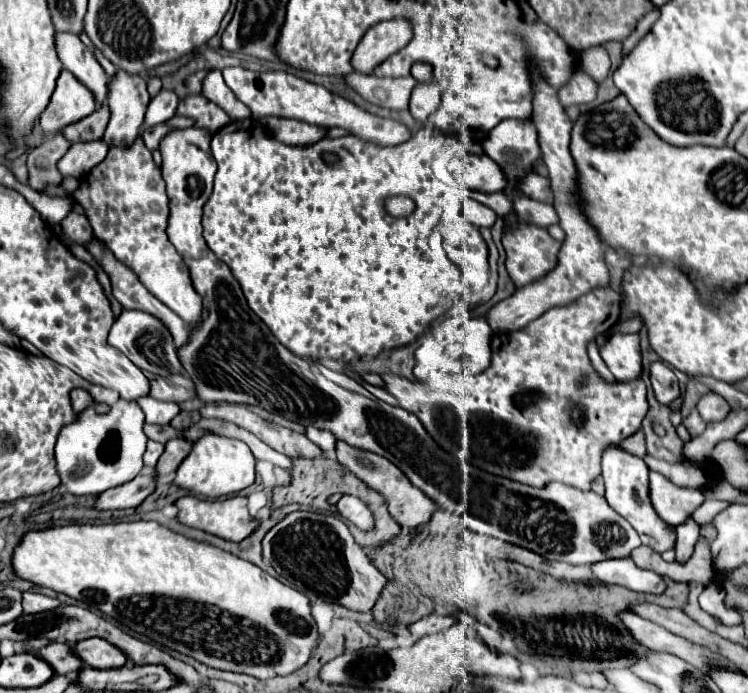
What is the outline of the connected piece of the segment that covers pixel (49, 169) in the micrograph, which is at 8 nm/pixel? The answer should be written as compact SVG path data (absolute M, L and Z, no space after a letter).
M63 133L47 139L43 145L37 145L29 151L27 167L29 167L29 185L39 191L49 183L59 183L61 175L57 171L57 161L71 149L71 143L63 137Z

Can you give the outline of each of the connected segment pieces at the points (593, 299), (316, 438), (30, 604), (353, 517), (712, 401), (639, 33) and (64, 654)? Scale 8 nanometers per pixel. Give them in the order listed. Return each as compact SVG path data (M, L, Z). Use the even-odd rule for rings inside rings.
M611 287L609 289L593 289L589 295L579 297L571 305L549 309L539 319L531 321L523 329L517 329L515 333L495 337L495 345L491 349L491 365L483 373L479 373L479 375L451 375L447 387L437 387L437 383L440 385L441 382L441 367L434 367L434 360L430 360L430 356L417 356L418 358L415 356L416 364L413 368L413 375L418 381L409 381L409 379L403 379L403 377L397 377L397 375L387 375L385 377L385 387L383 387L383 391L385 391L383 397L389 399L389 395L391 395L391 405L397 405L401 409L407 409L407 411L415 413L419 417L419 421L425 425L425 429L431 433L431 437L445 451L449 451L453 455L459 455L459 457L465 457L469 463L473 463L479 469L485 469L489 473L503 475L503 477L509 477L509 479L515 479L515 481L521 481L521 483L527 483L527 485L533 485L533 487L543 487L551 481L559 481L559 483L567 483L571 487L577 487L581 491L589 491L591 481L601 473L601 453L603 453L603 449L609 443L619 443L619 441L627 439L629 435L633 435L641 427L641 421L645 419L647 409L649 409L649 405L647 405L647 387L641 379L637 379L633 383L613 383L613 385L609 385L609 383L605 383L603 379L597 377L597 371L591 367L591 361L587 357L589 342L594 341L597 336L607 331L607 321L609 321L609 329L611 329L617 323L619 313L621 313L621 295L617 291L613 291ZM419 381L426 382L429 387L419 385Z
M307 427L305 433L313 443L317 443L325 453L333 453L335 451L335 437L329 431L321 431L317 427Z
M23 593L23 613L43 613L55 609L57 605L59 605L57 599L39 593Z
M343 495L337 503L337 511L341 513L341 517L349 519L351 523L355 523L361 529L371 529L373 527L373 515L371 515L369 507L359 497Z
M707 393L707 395L703 395L703 397L699 399L699 403L697 403L697 409L699 409L699 415L701 415L701 419L703 419L705 423L723 421L723 419L729 415L729 411L731 411L729 403L727 403L721 395L717 395L717 393Z
M657 8L648 13L645 17L639 20L634 31L622 42L623 57L628 55L637 43L651 30L651 27L660 16L660 9Z
M49 643L47 647L39 649L37 655L53 667L55 675L77 675L83 667L83 661L73 653L71 645Z

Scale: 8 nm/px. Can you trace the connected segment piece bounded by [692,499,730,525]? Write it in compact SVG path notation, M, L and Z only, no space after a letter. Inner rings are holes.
M706 499L692 514L698 525L709 523L715 515L726 509L730 504L725 501L717 501L717 499Z

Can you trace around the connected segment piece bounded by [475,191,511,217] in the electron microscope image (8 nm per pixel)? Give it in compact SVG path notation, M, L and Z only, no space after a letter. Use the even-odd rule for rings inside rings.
M499 191L499 193L479 193L479 197L475 197L475 199L479 203L483 203L483 205L491 207L501 217L511 211L511 203L509 203L509 199L507 199L507 195L503 191Z

